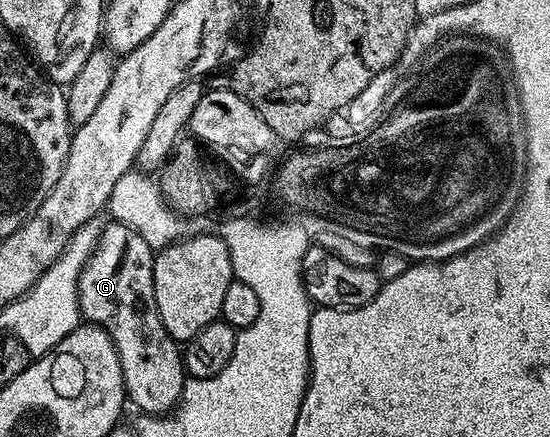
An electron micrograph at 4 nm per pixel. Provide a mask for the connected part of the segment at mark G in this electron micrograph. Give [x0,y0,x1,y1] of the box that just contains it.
[78,221,188,415]

